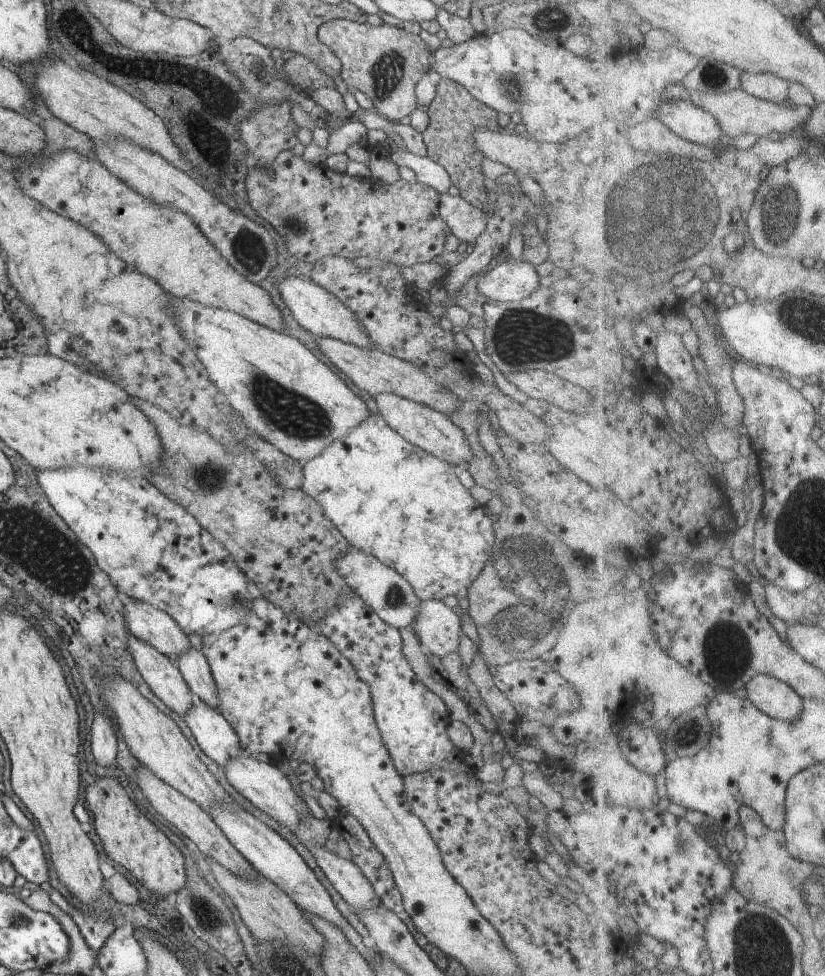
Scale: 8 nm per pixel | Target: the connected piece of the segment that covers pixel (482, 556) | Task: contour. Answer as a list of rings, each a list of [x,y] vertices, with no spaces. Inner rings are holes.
[[[373,413],[362,424],[358,424],[350,434],[342,437],[342,440],[336,440],[332,446],[328,446],[320,456],[308,460],[303,466],[301,489],[310,498],[313,498],[323,508],[323,512],[331,523],[342,533],[353,549],[358,549],[368,556],[374,556],[376,560],[380,560],[382,564],[386,564],[393,568],[398,574],[401,574],[412,588],[420,600],[441,600],[445,601],[449,597],[455,597],[457,600],[466,597],[470,584],[480,576],[480,572],[485,570],[486,563],[493,554],[494,543],[496,542],[495,530],[493,522],[484,513],[484,506],[480,506],[470,494],[470,490],[466,489],[458,479],[459,470],[442,460],[438,460],[436,456],[432,456],[423,448],[415,447],[405,438],[402,438],[396,431],[392,430],[384,417],[379,413]]]

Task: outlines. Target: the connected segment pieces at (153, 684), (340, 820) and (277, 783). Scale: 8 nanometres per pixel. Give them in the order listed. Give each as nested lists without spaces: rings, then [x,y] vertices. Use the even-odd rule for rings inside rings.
[[[128,636],[128,646],[146,684],[167,708],[180,718],[188,714],[188,708],[194,704],[194,694],[188,688],[179,668],[175,663],[154,650],[150,644],[140,642],[137,638]]]
[[[339,807],[337,812],[331,815],[331,819],[332,829],[337,830],[341,834],[341,837],[348,842],[350,852],[353,856],[353,863],[360,868],[362,874],[366,877],[366,880],[372,884],[372,888],[374,888],[374,892],[376,892],[376,896],[381,900],[382,905],[396,914],[402,914],[402,912],[404,912],[402,895],[396,884],[394,884],[392,873],[389,871],[385,858],[374,846],[368,833],[362,828],[361,824],[358,824],[358,820],[351,814],[348,814],[348,811],[344,810],[344,808]]]
[[[242,752],[238,758],[230,760],[225,766],[225,774],[227,780],[236,790],[249,800],[258,810],[264,812],[276,820],[278,824],[282,824],[284,828],[288,828],[298,833],[300,824],[304,824],[306,820],[311,816],[310,801],[306,799],[304,802],[300,798],[294,789],[290,780],[286,775],[270,763],[262,762],[252,758],[250,754]]]

